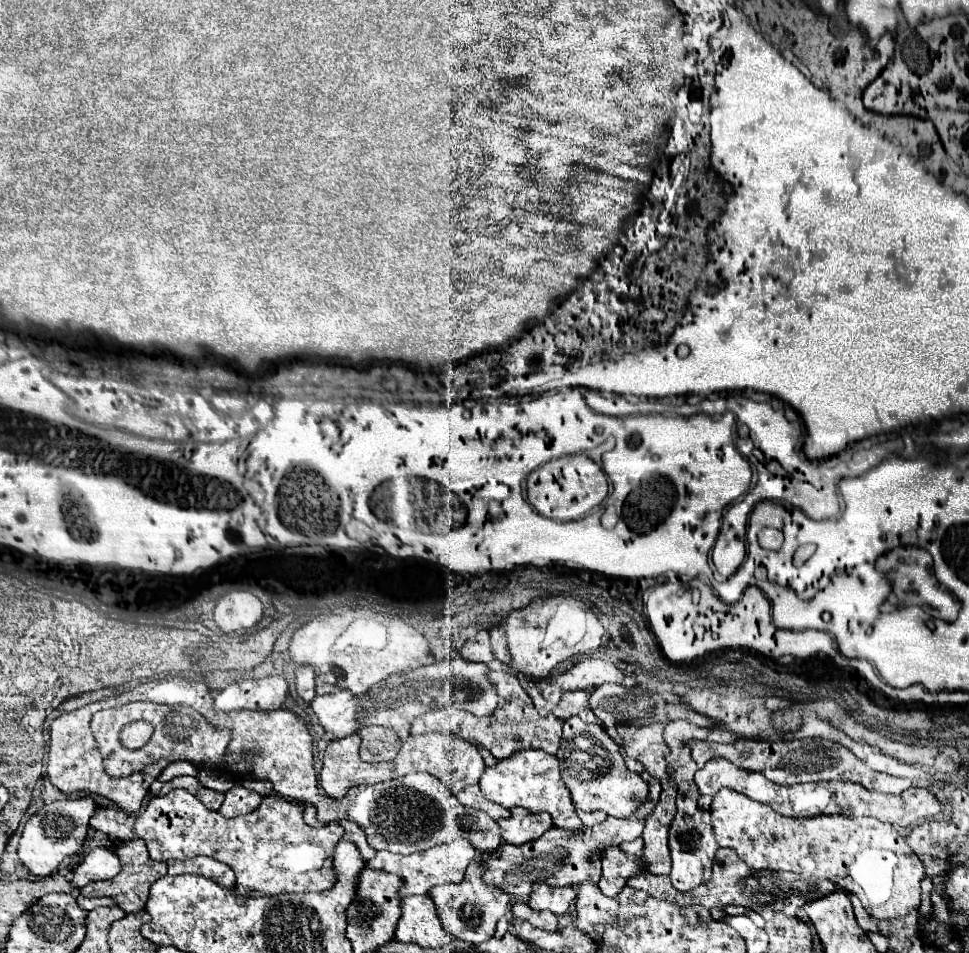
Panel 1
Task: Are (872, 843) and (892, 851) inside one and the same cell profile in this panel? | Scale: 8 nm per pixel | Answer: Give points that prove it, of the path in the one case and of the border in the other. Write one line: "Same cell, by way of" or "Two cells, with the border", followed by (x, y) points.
Same cell, by way of (884, 843)

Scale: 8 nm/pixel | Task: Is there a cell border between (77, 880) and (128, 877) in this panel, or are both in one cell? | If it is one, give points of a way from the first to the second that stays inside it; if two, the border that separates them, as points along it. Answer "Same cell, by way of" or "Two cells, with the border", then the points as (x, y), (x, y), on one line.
Two cells, with the border (81, 890), (90, 883), (103, 882), (103, 880), (113, 879), (121, 871), (120, 860), (111, 849)

